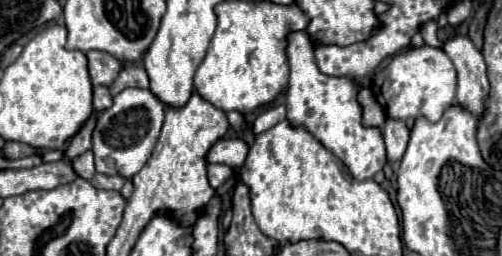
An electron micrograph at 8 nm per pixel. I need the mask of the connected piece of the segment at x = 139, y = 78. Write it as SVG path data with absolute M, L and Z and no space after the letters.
M135 63L123 65L119 77L113 81L113 85L109 87L109 91L113 95L117 95L125 87L149 87L149 77L147 77L147 73L145 73L145 69L141 65L139 67Z

